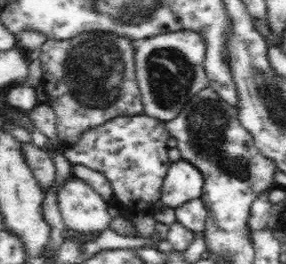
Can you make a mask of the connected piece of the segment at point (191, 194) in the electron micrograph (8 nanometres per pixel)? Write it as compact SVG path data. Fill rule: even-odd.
M180 159L172 162L161 186L160 203L175 209L201 197L204 179L193 164Z

